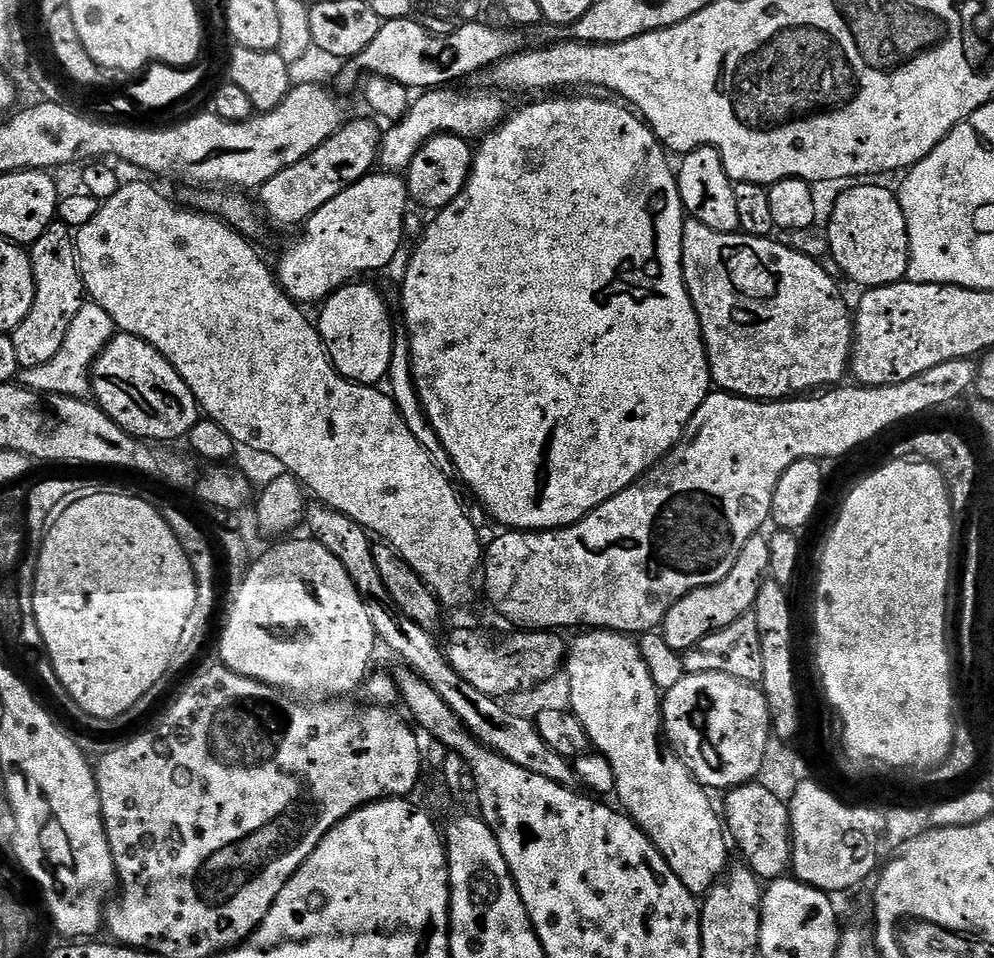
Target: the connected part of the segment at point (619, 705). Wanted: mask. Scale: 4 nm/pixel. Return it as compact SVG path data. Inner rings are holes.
M588 630L580 636L576 641L571 641L570 651L566 656L566 673L568 672L568 696L572 699L570 711L580 720L582 726L585 727L586 734L589 736L591 747L595 749L599 755L608 760L610 766L614 770L614 782L616 790L615 799L620 799L619 807L634 821L645 834L652 839L652 845L655 846L666 858L666 862L671 866L681 880L684 881L689 890L693 894L707 893L713 884L717 883L725 875L728 864L728 844L730 848L730 840L726 835L726 824L722 819L721 813L712 805L709 789L698 783L692 772L683 764L676 756L675 752L668 747L665 737L662 735L662 689L654 682L654 678L650 674L650 670L644 661L644 654L640 651L640 645L631 635L622 632L610 632L607 630Z

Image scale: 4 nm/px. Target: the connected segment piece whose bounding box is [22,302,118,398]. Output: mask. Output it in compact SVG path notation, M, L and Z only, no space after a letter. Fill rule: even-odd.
M86 302L82 310L78 310L78 318L70 322L70 334L66 334L66 342L62 342L62 350L46 362L46 366L25 368L22 372L23 383L36 392L57 392L63 396L87 397L92 392L92 367L102 354L102 350L110 343L118 329L114 318L102 310L102 306Z

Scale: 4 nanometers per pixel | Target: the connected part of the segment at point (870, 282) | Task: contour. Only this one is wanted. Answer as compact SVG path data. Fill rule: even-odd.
M860 182L857 188L848 188L832 208L832 221L826 224L828 251L833 260L850 279L861 284L861 289L881 288L887 284L899 285L908 274L908 223L902 214L899 195L888 188L879 188L876 182Z

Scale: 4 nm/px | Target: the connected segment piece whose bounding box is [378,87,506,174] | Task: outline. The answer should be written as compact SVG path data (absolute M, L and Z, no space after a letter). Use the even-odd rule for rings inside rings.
M449 87L433 88L431 90L425 91L423 94L417 95L415 99L413 99L412 105L409 106L408 112L405 114L405 116L403 116L403 118L401 118L401 120L399 120L398 122L393 123L391 127L389 127L392 128L389 130L389 132L387 129L387 131L383 133L382 139L380 141L380 158L378 161L379 167L383 169L383 171L390 172L393 174L400 174L403 173L405 170L409 169L412 160L415 158L415 155L418 154L418 152L422 150L422 148L426 146L428 142L430 142L433 136L437 134L443 134L446 136L460 136L462 139L472 142L475 141L477 138L483 138L487 136L489 132L495 132L496 129L499 128L500 125L504 123L506 119L506 111L504 112L504 100L502 97L500 97L503 95L501 95L499 91L487 90L488 92L468 92L468 93L456 92L456 91L460 91L460 90L455 90Z

